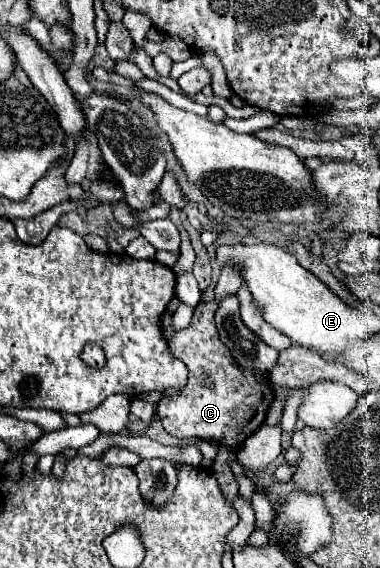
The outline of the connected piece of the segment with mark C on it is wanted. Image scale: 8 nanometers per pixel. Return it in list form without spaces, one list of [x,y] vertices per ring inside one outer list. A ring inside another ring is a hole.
[[[216,302],[198,304],[192,324],[168,340],[172,356],[180,358],[188,368],[188,382],[178,398],[156,404],[156,414],[166,432],[176,438],[206,438],[228,448],[238,448],[264,424],[272,402],[272,390],[268,382],[256,382],[250,370],[240,368],[220,342],[214,326],[216,308]]]

